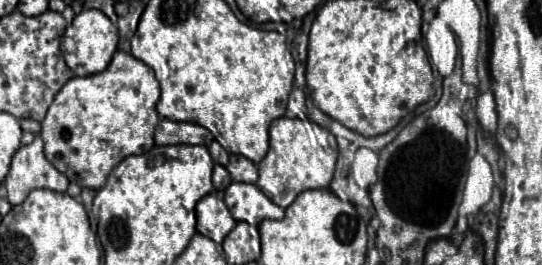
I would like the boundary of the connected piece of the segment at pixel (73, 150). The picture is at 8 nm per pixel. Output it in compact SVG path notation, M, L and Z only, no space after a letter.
M116 52L110 66L92 76L74 76L56 94L46 118L42 120L42 140L46 158L82 188L100 190L108 172L124 156L144 154L154 148L154 128L158 124L156 102L160 86L154 72L132 54Z

